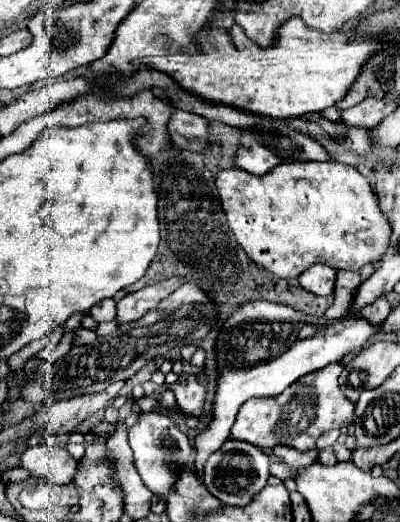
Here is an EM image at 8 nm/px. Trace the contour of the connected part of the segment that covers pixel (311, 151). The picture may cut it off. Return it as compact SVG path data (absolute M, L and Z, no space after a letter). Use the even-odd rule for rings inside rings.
M261 125L261 129L243 131L241 149L237 153L237 167L253 175L263 175L263 173L269 173L277 165L295 163L295 161L333 161L333 157L313 137L299 133L291 125L285 125L285 129L273 129L273 125Z

